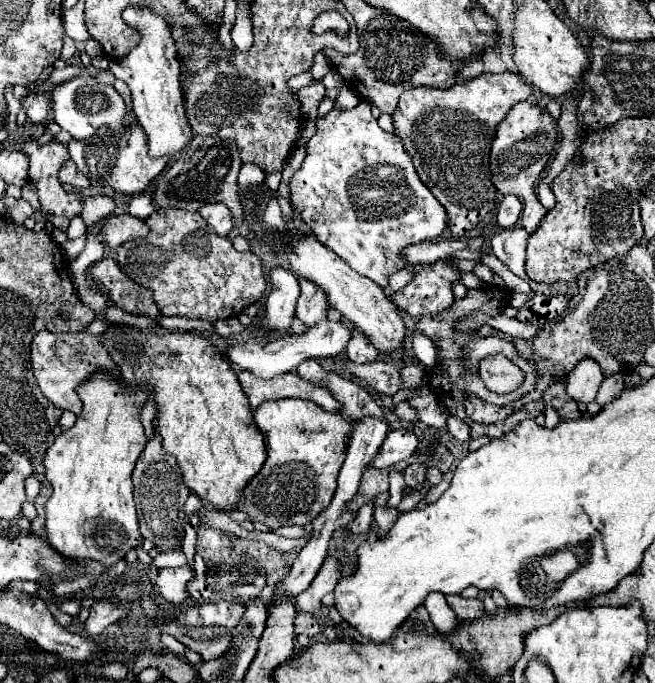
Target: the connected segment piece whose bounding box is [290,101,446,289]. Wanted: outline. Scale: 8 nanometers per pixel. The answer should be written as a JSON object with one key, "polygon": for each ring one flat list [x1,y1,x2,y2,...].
{"polygon":[[362,101,348,111,332,109,324,119,316,121,316,135,308,141,306,159,290,179,290,201,300,211,302,221,310,227,316,239,342,257,354,271,366,275,382,289,388,287,388,277,406,267,402,251,408,245,436,239,446,229,446,209,436,201,428,187,416,175,410,155,394,133,378,127,370,113,370,103]]}

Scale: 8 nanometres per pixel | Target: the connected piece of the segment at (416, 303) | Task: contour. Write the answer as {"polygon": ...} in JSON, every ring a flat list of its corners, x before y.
{"polygon":[[436,261,420,269,406,287,396,291,392,303,412,317,442,313,454,301,452,281,458,281,458,271,454,271,452,261]]}

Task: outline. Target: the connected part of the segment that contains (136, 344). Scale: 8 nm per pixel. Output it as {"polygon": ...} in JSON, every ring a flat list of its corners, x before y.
{"polygon":[[108,325,104,333,104,347,120,369,122,379,130,387,142,387,146,391,156,391,158,403,158,423,156,431,162,437,164,449,178,459,182,477,190,491,194,491,212,509,232,511,242,499,244,487,256,477,266,461,264,435,254,425,254,413,248,405,248,397,242,391,232,365,214,349,214,345,194,333,142,333,138,329]]}

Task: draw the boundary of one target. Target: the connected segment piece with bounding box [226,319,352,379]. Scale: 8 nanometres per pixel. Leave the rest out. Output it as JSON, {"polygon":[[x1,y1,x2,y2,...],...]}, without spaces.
{"polygon":[[322,321,314,327,310,327,306,333,302,335,292,335,292,337,278,337,276,341,268,341,268,343,256,343,254,339,234,345,228,349,226,357,230,363,238,365,238,369,242,371,250,371,254,373,258,379,272,379,276,375,282,373,290,373,294,371,304,359,324,359,324,357,336,357,340,351,344,351,348,339,350,339,350,331,346,327,344,321,334,323,334,321]]}

